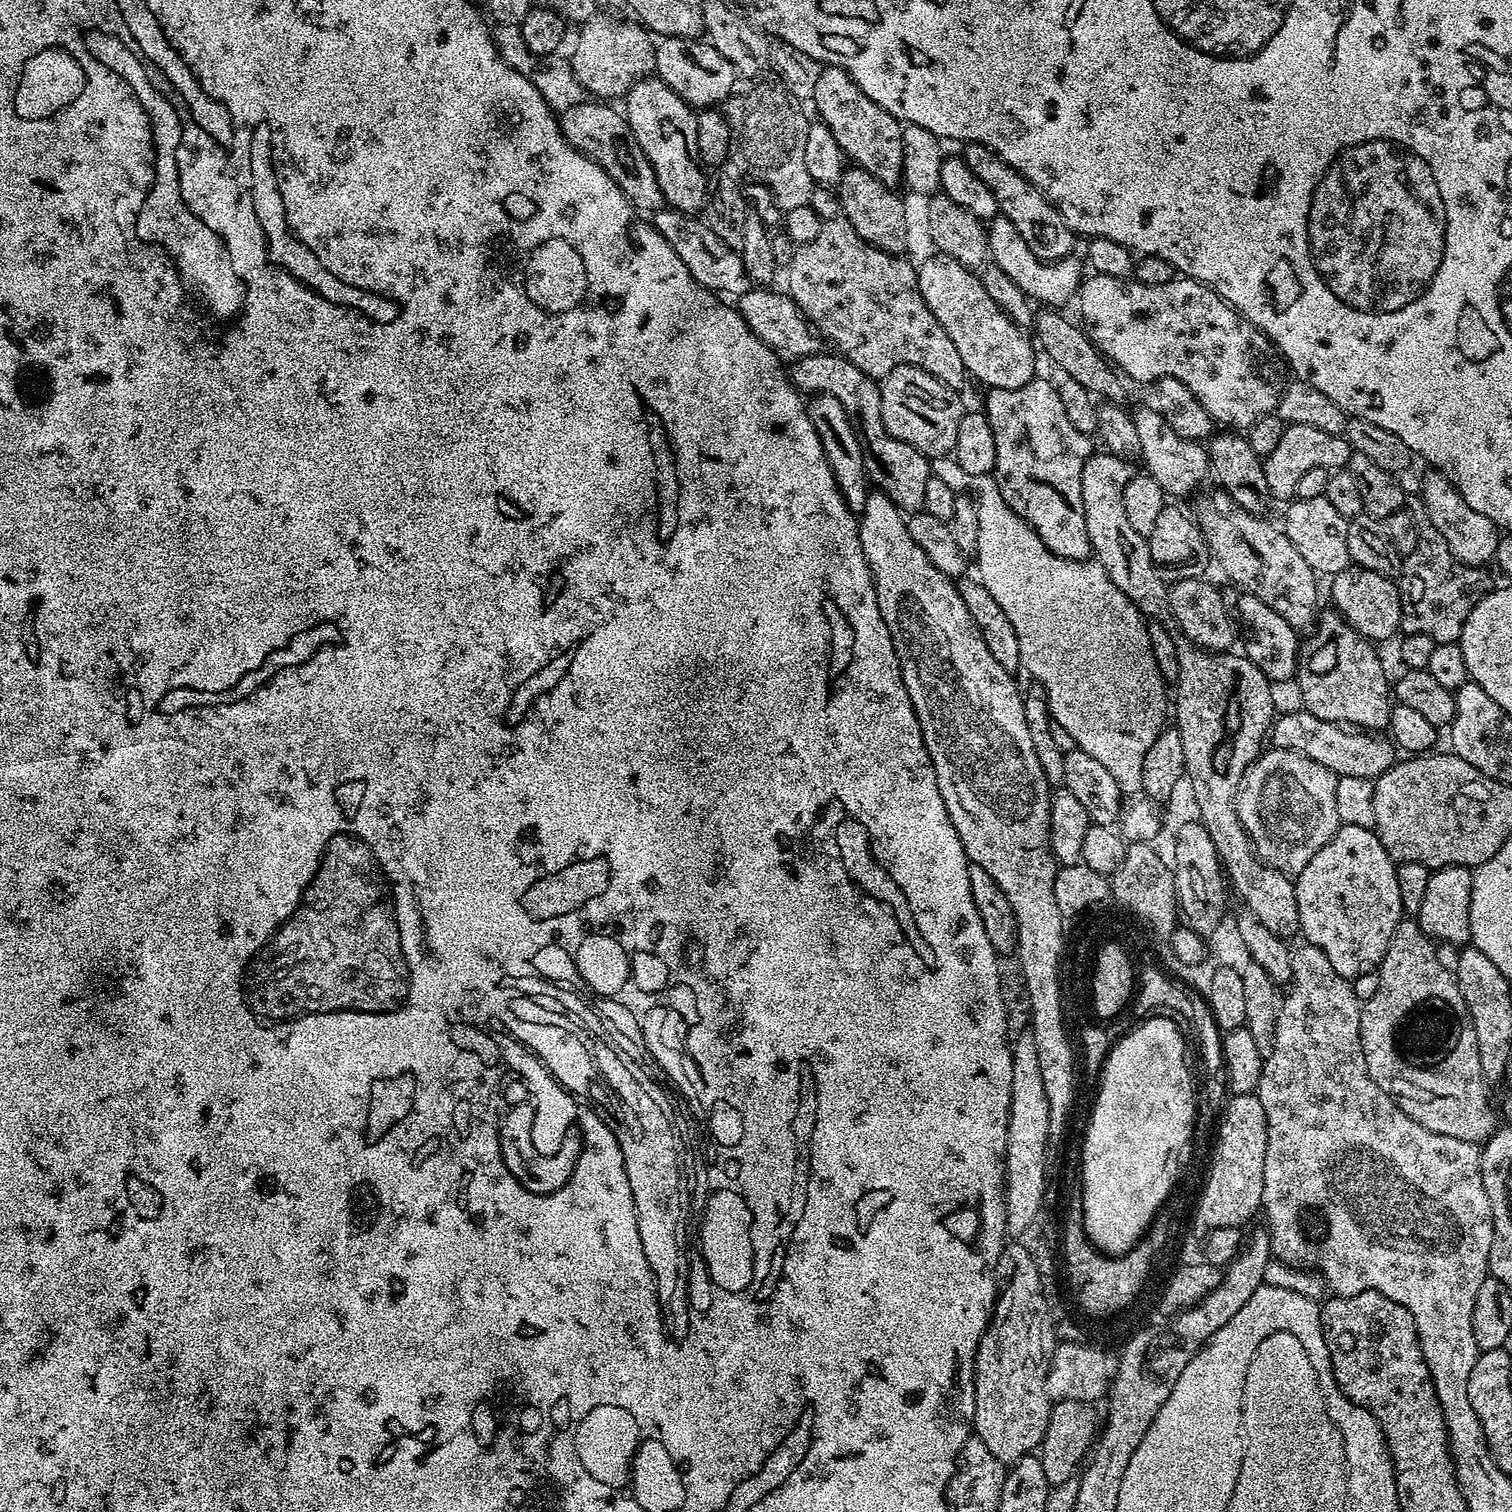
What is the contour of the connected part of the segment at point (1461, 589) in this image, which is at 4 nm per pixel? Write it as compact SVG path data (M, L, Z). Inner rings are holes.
M1409 495L1406 507L1414 514L1420 537L1418 546L1414 546L1410 555L1403 557L1400 566L1400 623L1405 633L1426 634L1434 638L1437 644L1457 643L1466 626L1466 618L1470 618L1474 606L1490 591L1488 576L1484 573L1487 571L1463 564L1454 556L1450 546L1446 546L1446 538L1434 530L1434 522L1430 522L1430 514L1426 514L1426 506L1420 501L1419 495Z

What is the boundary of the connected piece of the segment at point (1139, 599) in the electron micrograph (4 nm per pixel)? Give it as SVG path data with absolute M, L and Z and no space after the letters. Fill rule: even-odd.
M1094 454L1082 466L1082 510L1086 514L1086 534L1090 534L1092 556L1106 570L1110 582L1130 598L1145 618L1160 618L1168 612L1169 585L1161 578L1154 558L1150 558L1147 539L1130 526L1123 505L1123 490L1134 477L1128 468L1100 468L1099 455Z

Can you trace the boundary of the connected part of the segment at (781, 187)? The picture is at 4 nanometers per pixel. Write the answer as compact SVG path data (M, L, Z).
M768 78L736 83L724 101L722 111L738 152L740 148L741 158L760 175L759 183L772 192L774 204L785 213L794 210L794 206L809 203L814 187L804 161L809 121L804 120L801 105L785 87L764 79Z

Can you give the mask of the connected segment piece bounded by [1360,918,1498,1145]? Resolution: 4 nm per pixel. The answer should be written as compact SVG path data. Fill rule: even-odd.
M1401 919L1399 926L1394 930L1394 938L1390 938L1390 946L1378 965L1380 977L1376 980L1376 989L1373 990L1369 1000L1363 1001L1360 1009L1362 1050L1370 1078L1374 1078L1380 1089L1392 1097L1414 1122L1426 1126L1426 1130L1434 1134L1446 1134L1467 1144L1483 1145L1484 1141L1489 1140L1496 1131L1498 1121L1496 1121L1496 1112L1488 1101L1489 1085L1482 1070L1482 1058L1478 1054L1478 1038L1471 1023L1440 1024L1429 1036L1416 1025L1420 1012L1457 1012L1461 1018L1467 1017L1468 1014L1468 1008L1458 990L1456 973L1449 965L1447 968L1440 961L1435 947L1437 948L1437 945L1432 937L1420 929L1415 919Z

